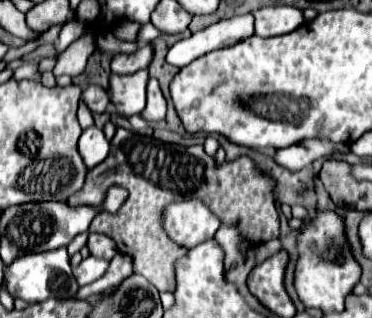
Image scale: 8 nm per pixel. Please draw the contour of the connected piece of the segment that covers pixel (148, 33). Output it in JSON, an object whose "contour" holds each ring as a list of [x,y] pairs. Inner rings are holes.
{"contour":[[[145,23],[141,25],[139,33],[137,33],[137,45],[145,45],[145,43],[151,43],[153,39],[157,39],[161,35],[159,29],[155,29],[151,23]]]}

